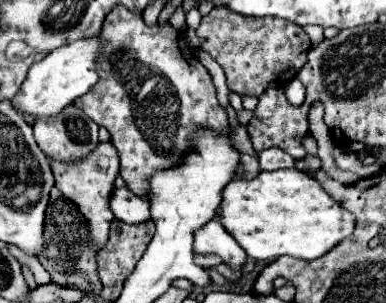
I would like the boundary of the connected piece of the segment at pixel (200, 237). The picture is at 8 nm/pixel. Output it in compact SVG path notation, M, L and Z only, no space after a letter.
M211 219L203 229L195 231L195 243L193 243L193 253L195 255L207 255L215 253L223 257L227 265L233 269L241 269L241 265L247 259L247 253L239 247L239 243L223 229L223 225L217 219Z

